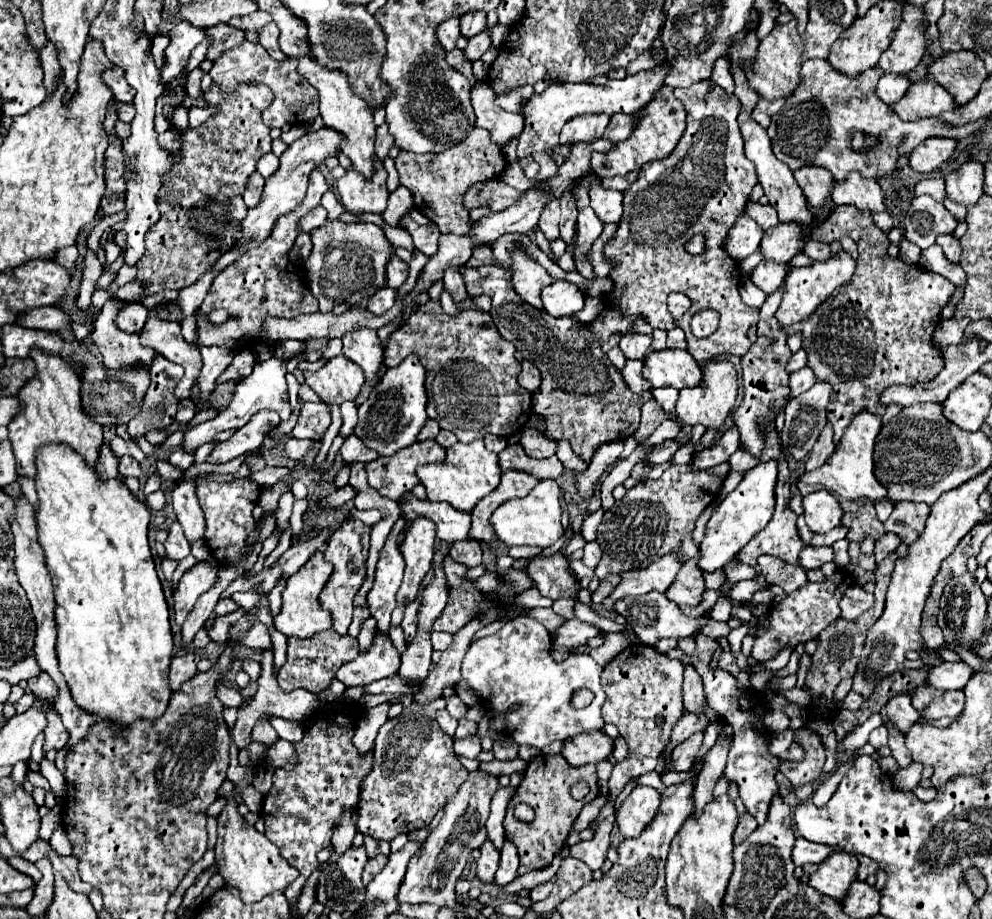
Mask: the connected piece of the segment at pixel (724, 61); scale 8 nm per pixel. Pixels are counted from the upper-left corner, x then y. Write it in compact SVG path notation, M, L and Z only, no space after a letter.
M723 56L723 58L719 58L719 60L715 62L711 78L713 78L713 82L715 82L715 84L719 84L725 92L729 92L729 94L733 92L735 84L733 84L733 74L731 74L731 58L729 58L729 56Z

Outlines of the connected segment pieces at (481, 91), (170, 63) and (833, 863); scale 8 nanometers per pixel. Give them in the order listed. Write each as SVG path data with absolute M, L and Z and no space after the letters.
M477 80L471 88L471 102L477 116L477 126L487 128L493 140L503 146L513 136L519 136L523 130L523 120L519 114L509 114L495 104L495 92L485 80Z
M181 20L173 28L173 32L169 32L169 36L171 36L171 44L165 48L167 66L161 68L161 76L165 84L173 80L187 66L189 54L205 38L205 30L193 28L187 24L187 20Z
M837 850L833 856L819 864L819 870L809 878L809 884L821 894L827 894L841 902L845 898L845 892L849 892L851 884L857 880L857 868L857 856Z

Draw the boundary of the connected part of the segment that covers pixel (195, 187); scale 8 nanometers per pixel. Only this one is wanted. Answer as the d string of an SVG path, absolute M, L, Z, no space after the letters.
M213 84L207 94L203 94L209 106L221 104L221 110L213 114L205 124L199 128L185 130L185 146L179 146L177 136L169 128L161 134L161 146L171 154L177 156L181 150L183 160L175 160L173 168L165 176L165 184L159 192L159 212L161 218L149 228L145 234L145 254L137 262L137 280L143 282L147 294L161 292L165 288L181 290L185 286L195 284L205 272L213 270L215 262L233 248L233 236L241 232L241 220L245 218L247 206L243 202L243 192L249 176L255 172L255 164L261 156L271 152L271 136L269 126L263 124L261 112L271 104L273 94L265 84L241 84L233 94L221 94L221 90Z

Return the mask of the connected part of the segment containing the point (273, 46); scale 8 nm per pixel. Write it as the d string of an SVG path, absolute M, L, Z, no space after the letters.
M271 22L271 24L267 24L261 32L259 32L259 42L261 42L261 46L269 52L269 56L273 58L273 60L285 60L287 56L281 52L281 48L279 48L279 44L277 44L277 38L279 38L279 28Z

